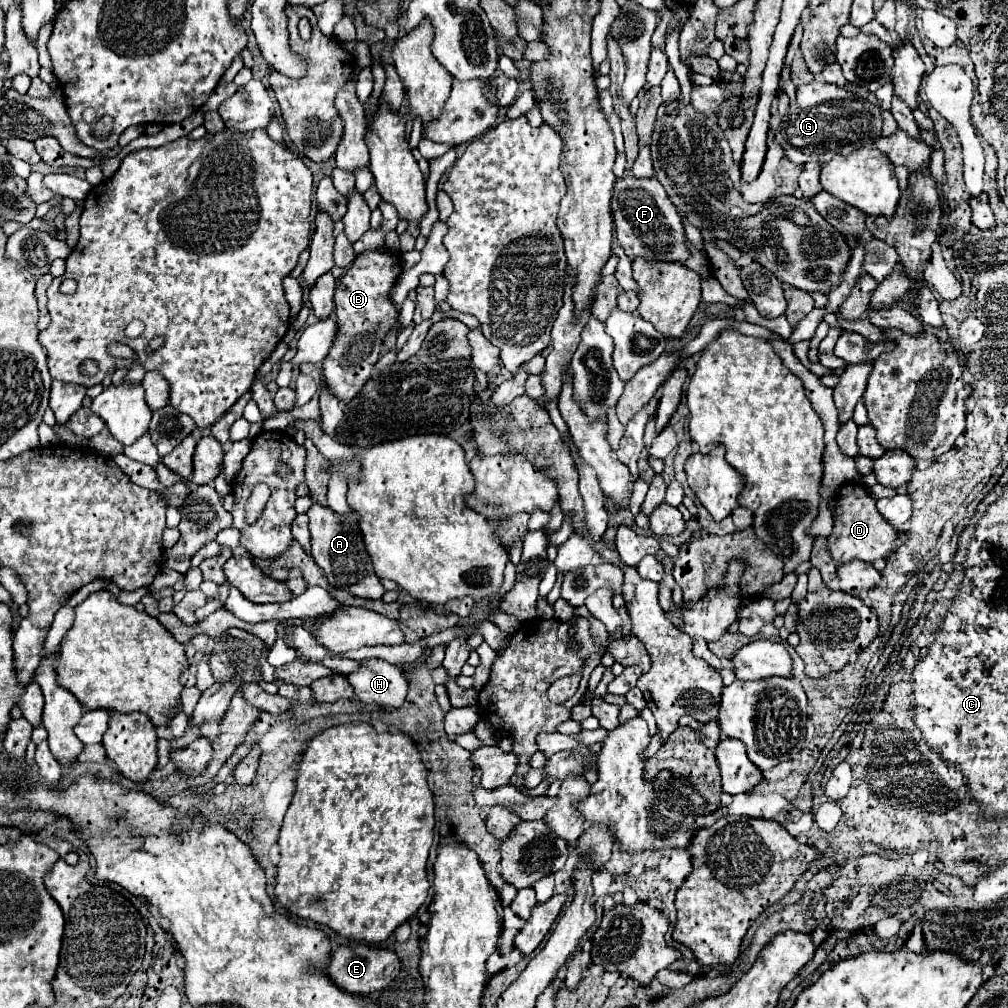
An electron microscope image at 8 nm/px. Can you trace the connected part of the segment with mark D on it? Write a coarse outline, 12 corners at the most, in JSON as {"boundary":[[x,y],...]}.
{"boundary":[[866,487],[836,493],[838,565],[886,559],[902,543]]}

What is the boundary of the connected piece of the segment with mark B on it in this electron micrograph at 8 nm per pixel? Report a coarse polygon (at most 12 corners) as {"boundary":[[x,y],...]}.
{"boundary":[[354,259],[334,303],[338,339],[326,389],[352,401],[400,327],[390,289],[400,259]]}

